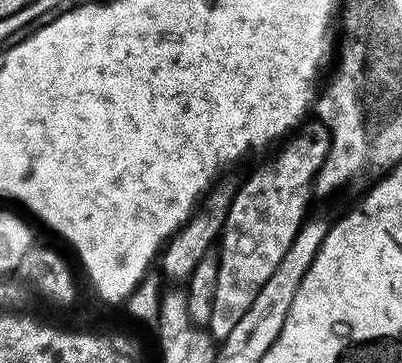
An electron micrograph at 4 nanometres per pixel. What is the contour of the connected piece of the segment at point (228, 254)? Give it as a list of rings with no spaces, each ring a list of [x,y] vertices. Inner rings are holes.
[[[317,119],[307,120],[286,143],[271,161],[264,162],[235,191],[234,198],[229,198],[230,210],[226,222],[221,225],[220,240],[216,245],[218,270],[208,326],[211,338],[227,337],[232,327],[243,318],[308,217],[306,208],[310,205],[310,193],[315,192],[314,181],[330,153],[330,128]]]

